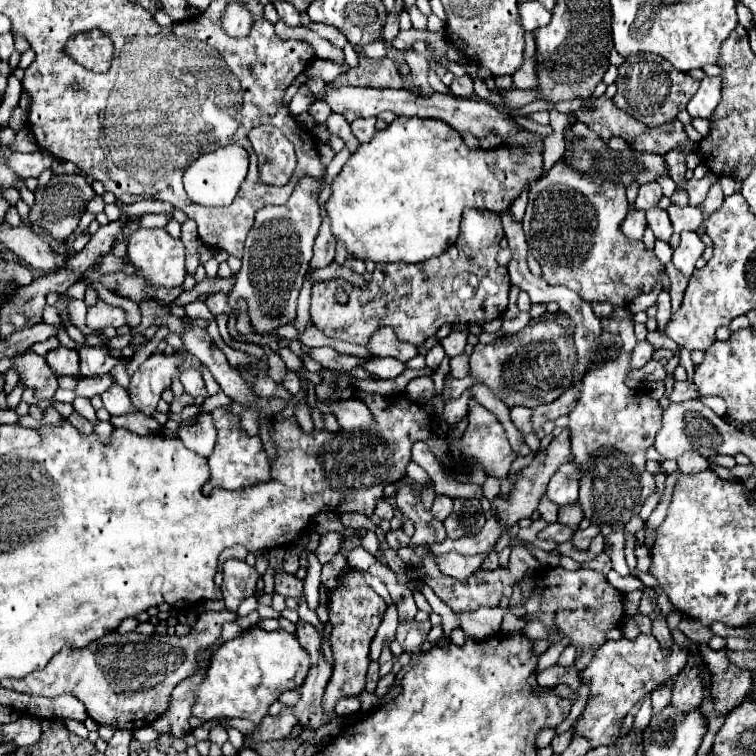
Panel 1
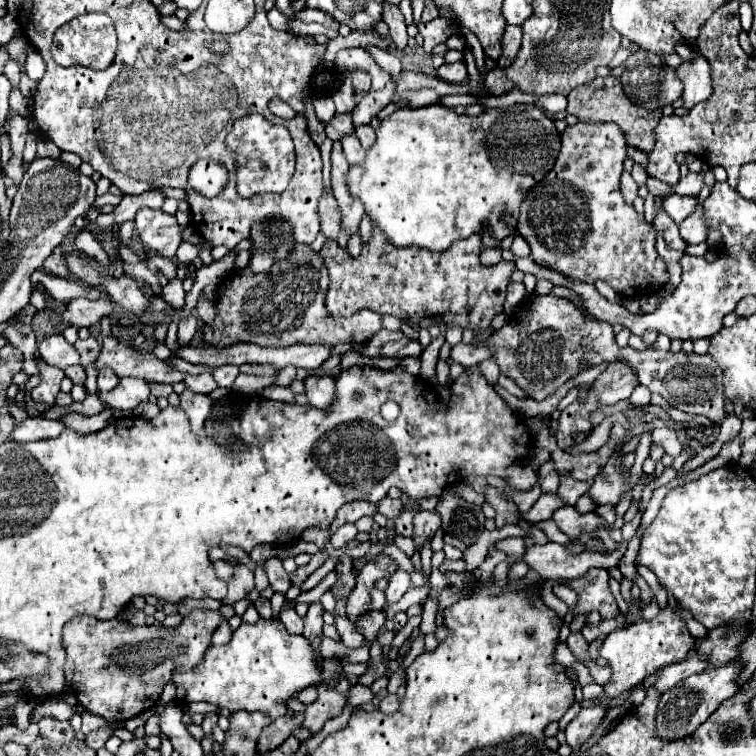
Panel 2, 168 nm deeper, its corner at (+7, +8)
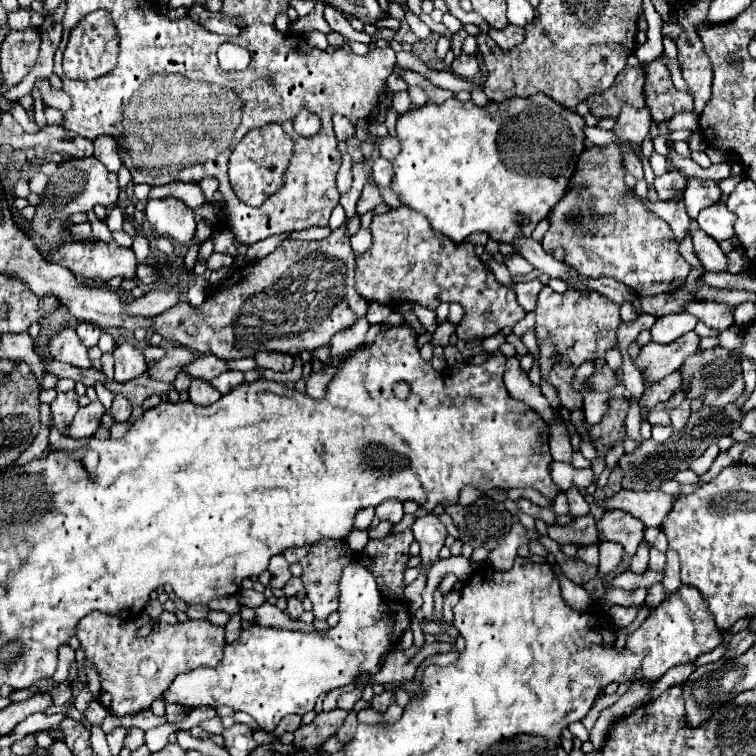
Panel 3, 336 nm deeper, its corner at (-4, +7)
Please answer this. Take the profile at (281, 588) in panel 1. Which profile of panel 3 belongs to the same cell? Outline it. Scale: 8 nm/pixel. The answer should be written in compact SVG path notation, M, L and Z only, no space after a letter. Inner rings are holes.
M284 555L272 557L272 559L270 559L270 565L268 565L268 571L272 573L270 585L272 585L274 589L284 589L284 585L292 579L290 563L284 559Z

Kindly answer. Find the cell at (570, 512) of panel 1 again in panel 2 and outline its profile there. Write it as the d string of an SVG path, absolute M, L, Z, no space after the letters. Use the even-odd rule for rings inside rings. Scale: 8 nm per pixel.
M563 476L557 494L561 496L561 500L563 500L565 504L571 504L571 506L573 506L591 486L593 486L593 480L581 482L581 480L575 480L573 476Z

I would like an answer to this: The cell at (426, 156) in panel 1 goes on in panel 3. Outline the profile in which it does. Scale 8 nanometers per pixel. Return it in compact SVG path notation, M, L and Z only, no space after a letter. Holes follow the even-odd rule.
M546 95L526 99L512 97L502 103L490 101L486 107L458 99L448 99L442 105L426 103L424 107L400 115L396 121L396 137L402 143L402 151L392 161L394 175L390 189L404 207L422 213L434 233L454 243L462 243L474 231L484 231L498 243L514 243L520 237L530 237L538 221L542 221L564 195L576 167L576 157L584 149L584 125L578 113L558 105Z

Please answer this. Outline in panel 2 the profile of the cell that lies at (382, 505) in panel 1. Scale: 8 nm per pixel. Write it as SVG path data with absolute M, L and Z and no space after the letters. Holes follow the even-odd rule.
M356 500L343 505L337 512L335 520L331 524L329 534L333 536L337 529L347 523L355 523L363 516L373 516L375 514L375 504L364 500Z

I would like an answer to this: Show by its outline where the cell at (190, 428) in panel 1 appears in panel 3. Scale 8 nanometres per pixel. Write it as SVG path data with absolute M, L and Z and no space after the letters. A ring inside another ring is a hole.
M192 379L188 393L190 393L190 401L196 403L196 405L202 405L202 407L212 405L214 401L220 399L220 391L216 391L210 383L198 381L198 379Z

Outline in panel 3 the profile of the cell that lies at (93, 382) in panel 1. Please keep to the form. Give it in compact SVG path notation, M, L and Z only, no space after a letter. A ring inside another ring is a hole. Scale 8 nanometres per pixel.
M200 355L200 359L188 363L186 367L182 367L182 371L190 377L190 379L204 379L210 381L216 375L226 371L226 361L224 359L216 359L214 355Z

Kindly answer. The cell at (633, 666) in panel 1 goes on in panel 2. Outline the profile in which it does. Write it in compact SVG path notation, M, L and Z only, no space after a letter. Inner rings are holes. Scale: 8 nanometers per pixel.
M669 606L663 608L653 620L639 620L635 624L629 624L627 628L611 632L603 646L601 656L607 658L609 668L613 670L611 682L605 684L605 694L609 698L621 696L625 690L633 690L637 684L641 684L649 674L673 664L681 662L689 656L689 652L695 646L695 638L689 634L687 624L681 618L679 610L671 610Z

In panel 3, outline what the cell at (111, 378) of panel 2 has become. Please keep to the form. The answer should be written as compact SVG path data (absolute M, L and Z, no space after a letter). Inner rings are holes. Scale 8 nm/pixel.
M122 343L114 349L114 369L114 379L118 383L128 383L140 377L148 369L148 365L140 349L136 349L132 343Z

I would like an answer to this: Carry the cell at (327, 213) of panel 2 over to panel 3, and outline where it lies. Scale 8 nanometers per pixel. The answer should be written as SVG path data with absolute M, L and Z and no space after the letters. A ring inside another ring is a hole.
M367 183L358 199L356 215L358 215L358 217L362 217L366 211L374 209L374 207L376 207L376 205L380 205L380 203L382 203L382 197L380 197L380 193L378 193L378 187Z

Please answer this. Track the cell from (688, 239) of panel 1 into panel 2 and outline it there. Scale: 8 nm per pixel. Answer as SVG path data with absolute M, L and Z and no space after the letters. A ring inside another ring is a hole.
M699 204L695 208L695 212L691 212L681 224L681 236L685 238L687 244L699 244L699 242L705 242L707 240L707 232L709 232L709 224L707 224L707 216L705 216L705 210L703 206Z

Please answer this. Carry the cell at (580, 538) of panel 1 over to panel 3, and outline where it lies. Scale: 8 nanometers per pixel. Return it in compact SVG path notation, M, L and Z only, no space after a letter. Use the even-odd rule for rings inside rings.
M650 547L650 571L662 571L666 563L666 555L660 553L656 547Z

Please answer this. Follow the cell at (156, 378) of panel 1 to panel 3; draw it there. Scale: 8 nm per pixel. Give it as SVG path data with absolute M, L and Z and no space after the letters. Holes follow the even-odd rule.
M116 393L116 395L114 395L114 403L112 403L112 407L110 407L110 415L112 415L116 421L126 421L126 419L130 417L130 413L132 413L132 403L130 403L130 399L124 397L124 395L120 395L120 393Z

